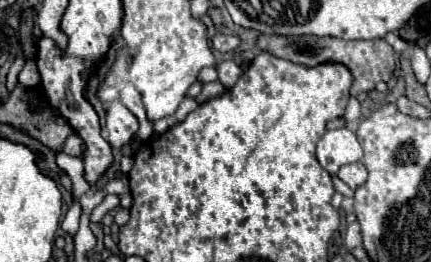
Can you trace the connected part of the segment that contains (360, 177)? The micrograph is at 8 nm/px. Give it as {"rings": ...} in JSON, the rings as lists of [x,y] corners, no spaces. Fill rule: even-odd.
{"rings":[[[353,163],[353,165],[345,165],[339,169],[337,177],[341,181],[345,181],[351,189],[357,189],[359,185],[363,185],[367,181],[367,169],[363,163]]]}

